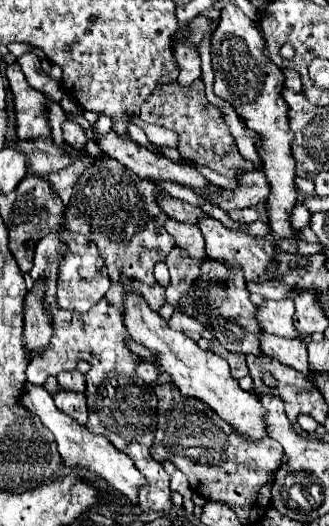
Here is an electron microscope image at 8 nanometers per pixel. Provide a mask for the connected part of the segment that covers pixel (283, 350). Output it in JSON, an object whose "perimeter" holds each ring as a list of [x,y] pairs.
{"perimeter":[[[260,332],[260,350],[262,354],[276,358],[278,362],[308,374],[308,354],[304,340],[286,340],[284,336],[270,336],[268,332]]]}

